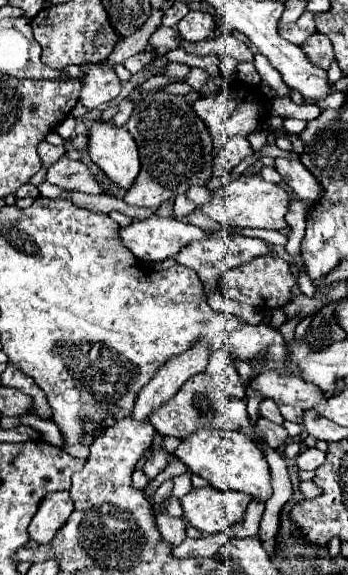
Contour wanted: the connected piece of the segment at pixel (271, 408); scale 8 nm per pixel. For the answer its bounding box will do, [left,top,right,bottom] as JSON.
[260,399,284,425]

